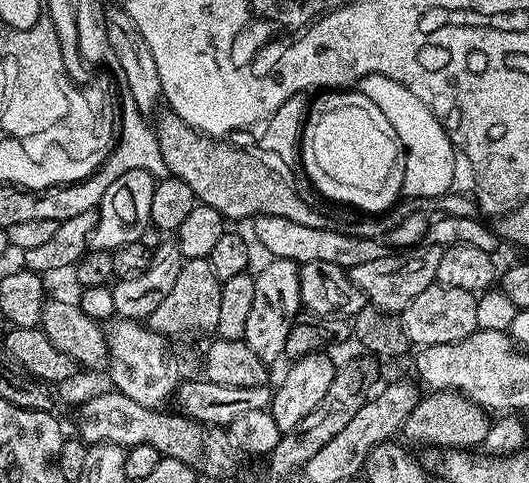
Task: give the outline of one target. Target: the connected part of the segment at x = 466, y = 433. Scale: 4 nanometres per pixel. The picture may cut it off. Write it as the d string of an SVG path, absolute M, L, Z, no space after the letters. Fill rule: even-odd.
M429 392L422 395L418 404L411 414L402 425L400 435L405 436L404 443L412 446L411 444L429 444L425 446L432 446L437 450L473 450L473 447L484 445L485 436L489 433L489 425L491 423L486 409L481 408L480 405L473 400L469 400L466 396L461 395L459 392Z

